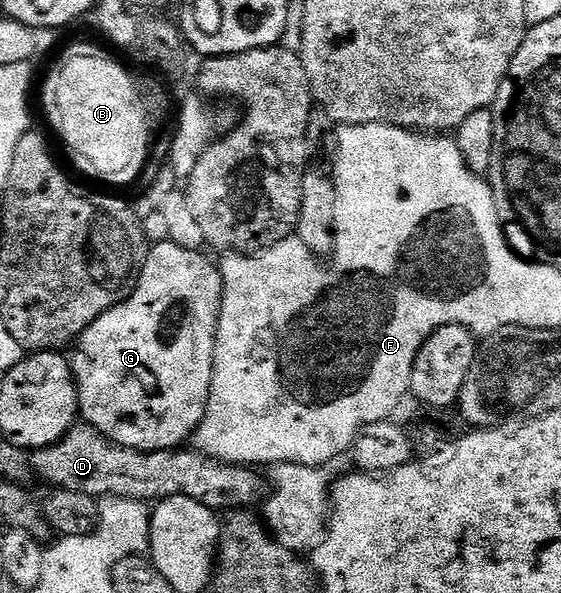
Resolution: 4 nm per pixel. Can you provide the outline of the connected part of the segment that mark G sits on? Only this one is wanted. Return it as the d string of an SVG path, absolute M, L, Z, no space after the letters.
M166 238L154 243L149 250L143 270L139 274L137 289L122 302L107 310L81 335L75 345L77 353L71 356L73 378L77 382L77 407L84 423L95 426L112 444L124 448L134 448L140 452L167 452L182 447L185 439L192 437L197 427L203 422L203 414L207 410L207 402L211 394L211 378L213 377L213 359L215 358L215 342L217 341L217 323L221 313L221 299L223 298L223 278L221 269L205 257L201 250L187 250L183 246L173 243Z

